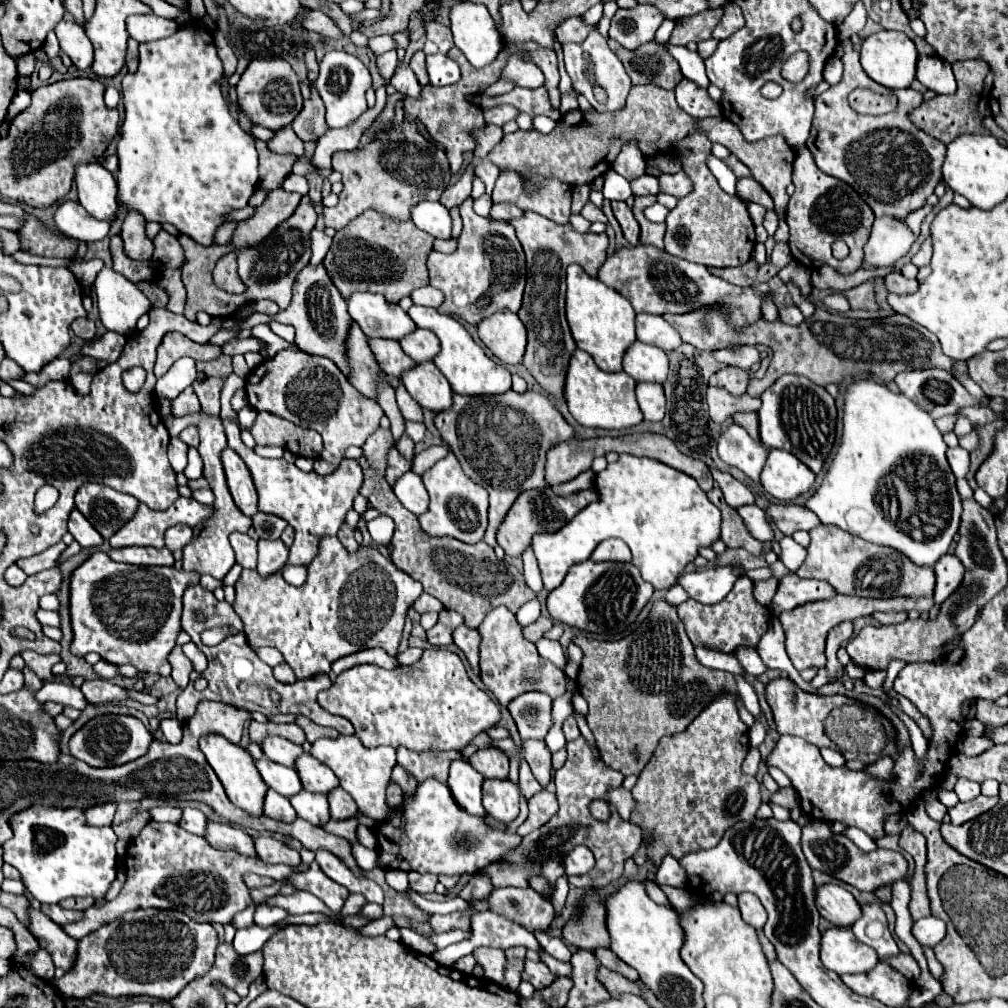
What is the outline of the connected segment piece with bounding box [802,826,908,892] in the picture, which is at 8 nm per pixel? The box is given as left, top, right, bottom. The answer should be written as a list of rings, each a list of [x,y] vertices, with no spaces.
[[[822,826],[822,838],[802,838],[802,850],[806,854],[806,860],[810,868],[826,872],[862,892],[876,892],[882,886],[892,886],[898,880],[904,880],[908,874],[908,862],[900,852],[894,850],[872,850],[862,852],[852,840],[848,840],[842,834],[834,834],[828,826],[828,836]]]

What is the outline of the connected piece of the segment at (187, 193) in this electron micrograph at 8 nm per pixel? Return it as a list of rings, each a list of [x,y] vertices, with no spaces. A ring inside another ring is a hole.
[[[200,20],[192,22],[192,30],[184,26],[174,36],[140,44],[138,72],[126,74],[122,80],[126,120],[118,142],[118,200],[124,202],[128,210],[140,210],[148,222],[170,222],[180,234],[188,234],[204,246],[212,244],[212,236],[228,210],[248,204],[258,182],[254,138],[230,116],[220,80],[222,62],[216,54],[212,34]]]

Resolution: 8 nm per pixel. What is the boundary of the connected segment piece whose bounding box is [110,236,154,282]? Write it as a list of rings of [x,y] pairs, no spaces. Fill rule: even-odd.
[[[120,236],[110,238],[110,252],[112,252],[113,269],[124,274],[128,280],[140,282],[140,280],[148,280],[154,276],[154,262],[152,260],[136,261],[128,258],[124,254]]]

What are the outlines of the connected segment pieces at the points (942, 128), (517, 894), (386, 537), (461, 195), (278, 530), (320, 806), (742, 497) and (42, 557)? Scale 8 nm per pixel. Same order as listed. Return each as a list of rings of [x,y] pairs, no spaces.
[[[982,59],[960,60],[952,64],[952,70],[958,82],[958,90],[952,96],[934,96],[928,102],[922,102],[918,108],[914,108],[908,118],[910,122],[924,130],[926,134],[938,138],[944,144],[950,144],[954,138],[962,134],[984,134],[982,128],[982,116],[976,110],[976,104],[980,100],[980,90],[983,88],[984,76],[990,72],[988,64]]]
[[[498,888],[488,896],[490,912],[519,923],[528,931],[547,931],[554,920],[552,904],[532,888]]]
[[[380,516],[380,518],[374,518],[372,522],[368,522],[368,530],[372,534],[372,540],[378,546],[390,544],[390,540],[394,536],[394,524],[392,524],[392,520],[388,516]]]
[[[470,162],[470,164],[466,166],[464,174],[460,174],[460,178],[442,192],[440,202],[442,202],[444,206],[450,206],[450,208],[452,208],[452,206],[458,206],[464,198],[470,196],[472,180],[474,180],[474,162]]]
[[[264,512],[254,514],[252,522],[254,522],[256,534],[260,538],[278,538],[284,532],[284,528],[288,526],[288,522],[284,522],[282,518],[278,518],[274,514],[264,514]]]
[[[300,792],[296,794],[290,804],[294,806],[296,814],[304,818],[306,822],[314,826],[326,826],[330,822],[330,808],[328,808],[328,798],[322,794],[312,794],[312,792]]]
[[[712,468],[712,476],[718,482],[720,490],[724,492],[724,500],[732,506],[732,508],[740,508],[744,504],[754,504],[754,494],[736,478],[732,478],[730,474],[724,474],[716,468]]]
[[[58,542],[56,546],[50,546],[48,550],[36,554],[36,556],[30,556],[30,558],[20,558],[16,564],[28,574],[36,574],[36,572],[42,572],[42,570],[48,570],[52,566],[58,566],[60,562],[60,556],[62,552],[66,550],[66,544],[64,542]]]

